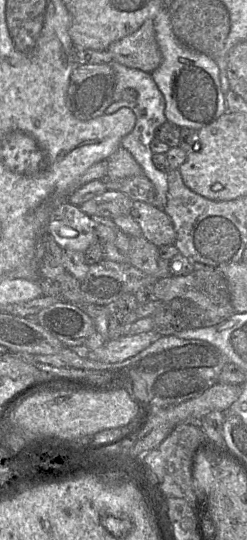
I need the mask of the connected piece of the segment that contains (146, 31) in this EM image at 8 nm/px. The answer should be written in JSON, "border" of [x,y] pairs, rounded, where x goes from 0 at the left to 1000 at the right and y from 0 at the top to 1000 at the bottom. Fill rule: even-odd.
{"border":[[[595,35],[543,61],[453,80],[433,94],[466,115],[615,135],[656,113],[619,35]]]}

